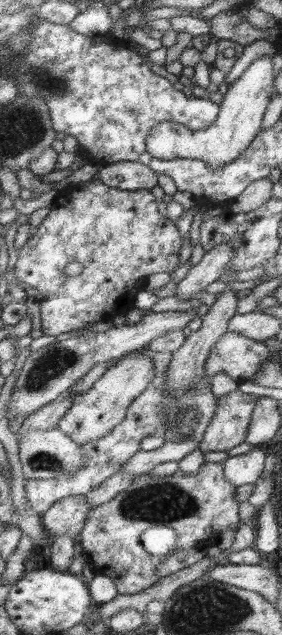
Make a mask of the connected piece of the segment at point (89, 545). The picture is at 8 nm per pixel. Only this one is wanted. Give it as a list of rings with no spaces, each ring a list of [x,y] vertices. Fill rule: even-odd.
[[[204,462],[196,475],[186,475],[182,470],[174,475],[142,474],[132,481],[130,489],[118,493],[112,501],[93,507],[86,516],[84,527],[80,530],[78,541],[82,543],[93,565],[92,569],[107,574],[116,584],[120,594],[133,594],[148,589],[160,579],[155,574],[156,567],[164,561],[164,556],[150,555],[141,542],[141,535],[146,529],[156,525],[164,525],[176,532],[174,551],[190,549],[194,546],[206,545],[208,539],[220,536],[221,531],[238,527],[238,499],[236,499],[237,486],[232,485],[226,478],[224,465],[220,462]]]

